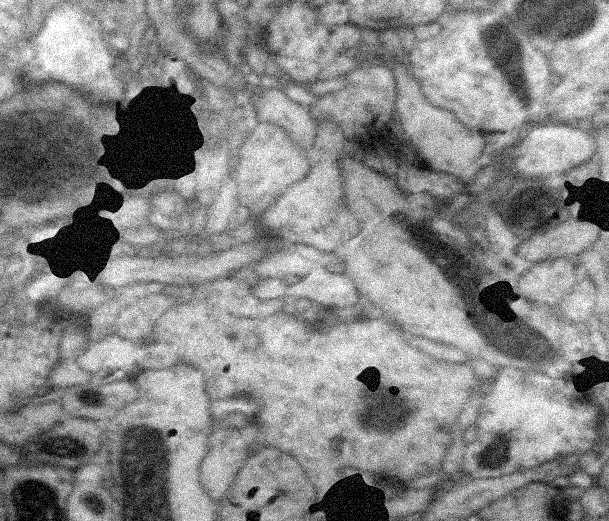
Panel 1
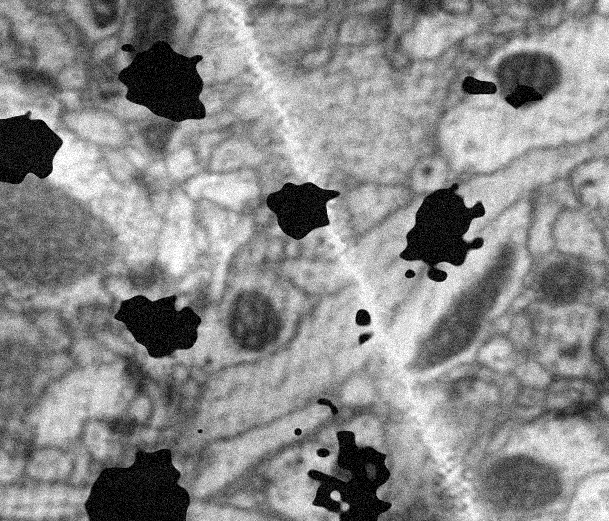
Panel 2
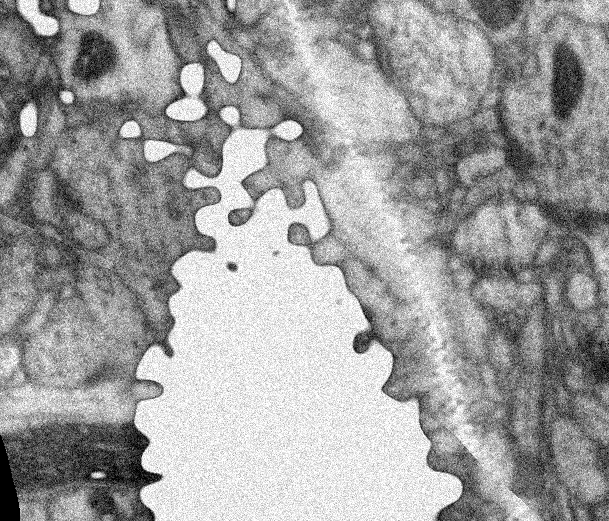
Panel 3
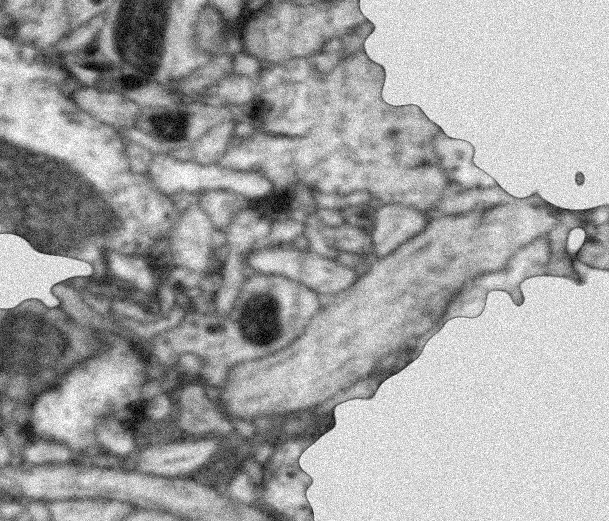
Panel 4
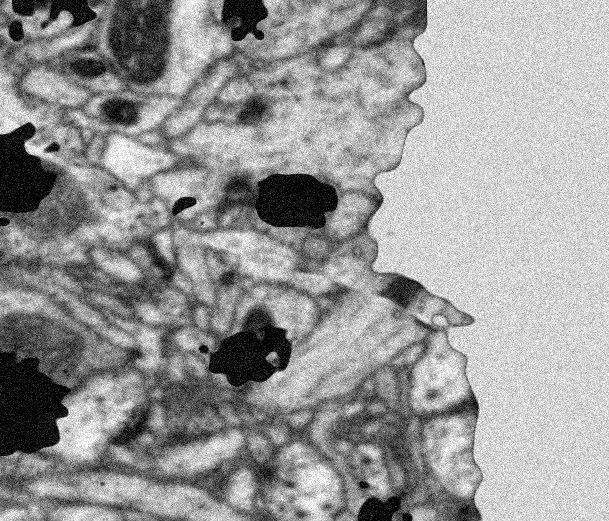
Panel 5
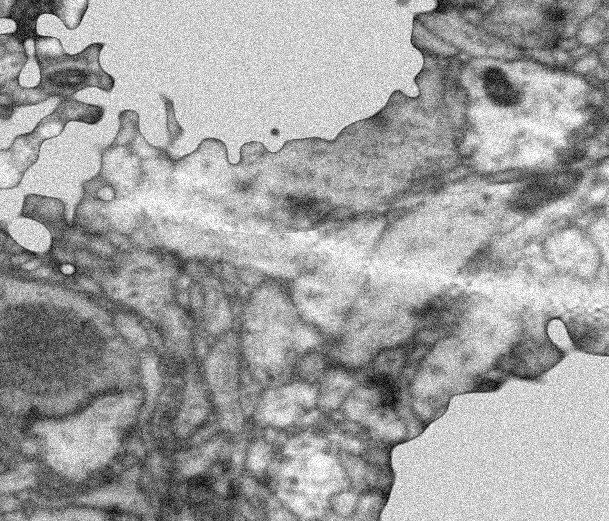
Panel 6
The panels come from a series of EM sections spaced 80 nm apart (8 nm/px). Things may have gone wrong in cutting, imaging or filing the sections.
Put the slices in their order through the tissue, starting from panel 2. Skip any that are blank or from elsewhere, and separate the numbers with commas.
2, 4, 5, 3, 6, 1

